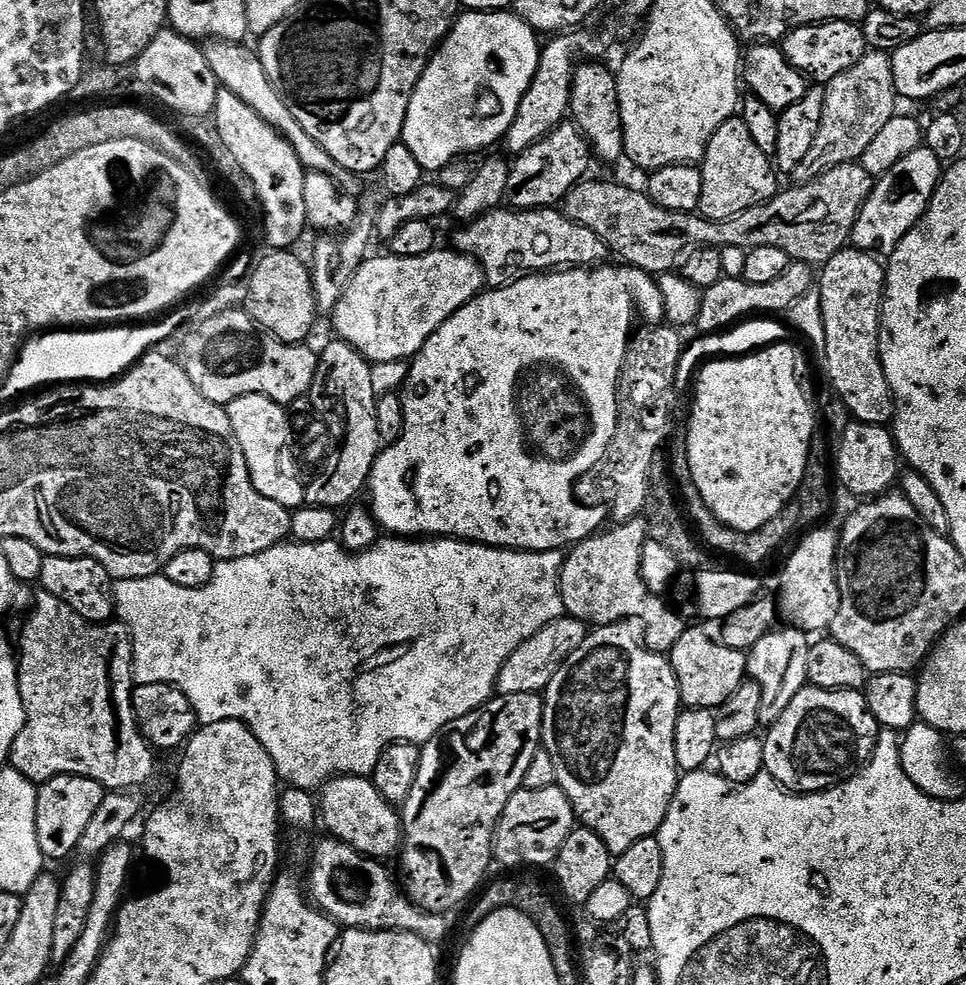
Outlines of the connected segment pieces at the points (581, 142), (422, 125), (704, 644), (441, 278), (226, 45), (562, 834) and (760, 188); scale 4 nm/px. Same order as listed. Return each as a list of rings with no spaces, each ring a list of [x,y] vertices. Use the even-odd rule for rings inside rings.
[[[565,122],[557,126],[548,136],[543,136],[534,146],[519,153],[511,161],[506,182],[504,204],[512,210],[535,210],[537,208],[550,208],[559,205],[568,191],[589,175],[588,167],[594,164],[594,157],[588,140],[581,134],[575,123]]]
[[[468,10],[456,17],[456,23],[432,53],[414,94],[408,98],[402,142],[418,158],[425,173],[439,173],[452,160],[472,154],[468,152],[480,152],[507,137],[508,127],[514,122],[518,106],[538,70],[542,44],[536,39],[536,29],[508,10]]]
[[[688,628],[677,638],[670,659],[680,687],[680,702],[685,709],[719,709],[726,698],[744,683],[748,670],[748,658],[743,651],[731,649],[719,639],[711,640],[700,628]]]
[[[433,250],[418,258],[402,258],[385,254],[365,259],[348,283],[336,307],[330,313],[332,328],[337,337],[354,346],[373,365],[407,361],[422,350],[422,346],[455,312],[462,310],[481,292],[485,291],[484,272],[470,256],[455,250]]]
[[[213,40],[203,45],[206,62],[210,62],[210,70],[214,70],[214,78],[220,83],[221,89],[236,94],[242,102],[246,102],[246,106],[250,106],[250,110],[254,110],[254,114],[258,114],[258,118],[262,118],[262,122],[269,124],[282,136],[300,159],[300,165],[307,171],[326,174],[343,192],[359,193],[361,177],[338,166],[338,162],[334,162],[334,158],[330,158],[330,154],[326,154],[326,150],[322,150],[322,146],[318,146],[318,142],[314,142],[314,138],[310,138],[310,134],[306,134],[306,130],[298,126],[294,114],[290,114],[290,106],[286,106],[278,90],[270,86],[270,78],[266,78],[266,70],[262,70],[259,51],[252,49],[251,52],[246,45],[247,43],[235,40]]]
[[[559,786],[551,788],[526,788],[514,793],[494,833],[494,856],[510,867],[519,864],[551,865],[562,850],[562,842],[577,827],[576,811]]]
[[[733,118],[718,126],[709,140],[700,173],[702,198],[698,212],[708,220],[734,218],[734,214],[742,214],[742,210],[765,204],[778,192],[773,161],[769,153],[762,151],[758,142],[750,138],[750,130],[746,130],[746,122],[742,118]]]

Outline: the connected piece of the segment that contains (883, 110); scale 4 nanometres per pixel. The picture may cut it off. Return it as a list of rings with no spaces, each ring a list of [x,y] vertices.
[[[884,50],[865,51],[864,57],[850,70],[838,74],[838,78],[828,81],[824,88],[822,122],[814,138],[810,154],[806,154],[803,166],[796,169],[797,181],[807,182],[818,178],[826,170],[839,164],[851,164],[864,155],[866,146],[878,138],[882,126],[897,115],[898,97],[892,73],[892,58]]]

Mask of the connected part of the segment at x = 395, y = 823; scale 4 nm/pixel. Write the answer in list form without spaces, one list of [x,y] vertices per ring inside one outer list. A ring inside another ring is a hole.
[[[338,776],[323,785],[318,796],[318,816],[328,827],[329,837],[341,840],[355,852],[361,852],[366,857],[381,862],[387,861],[387,856],[395,857],[402,848],[402,816],[393,805],[375,788],[367,776]]]

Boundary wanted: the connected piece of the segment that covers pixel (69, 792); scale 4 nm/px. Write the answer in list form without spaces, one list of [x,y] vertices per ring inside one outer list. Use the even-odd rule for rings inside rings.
[[[55,776],[39,785],[36,793],[36,825],[38,826],[38,846],[49,861],[64,860],[75,853],[79,839],[98,806],[102,804],[106,789],[98,782],[81,776]]]

